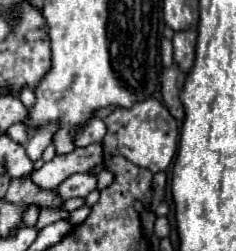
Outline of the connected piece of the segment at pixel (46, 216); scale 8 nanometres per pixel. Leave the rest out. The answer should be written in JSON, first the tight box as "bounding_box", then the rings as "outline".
{"bounding_box":[36,208,70,228],"outline":[[[44,208],[44,210],[40,210],[40,218],[36,222],[36,228],[44,228],[44,226],[58,222],[58,220],[68,220],[68,216],[70,216],[68,210],[48,210],[48,208]]]}

